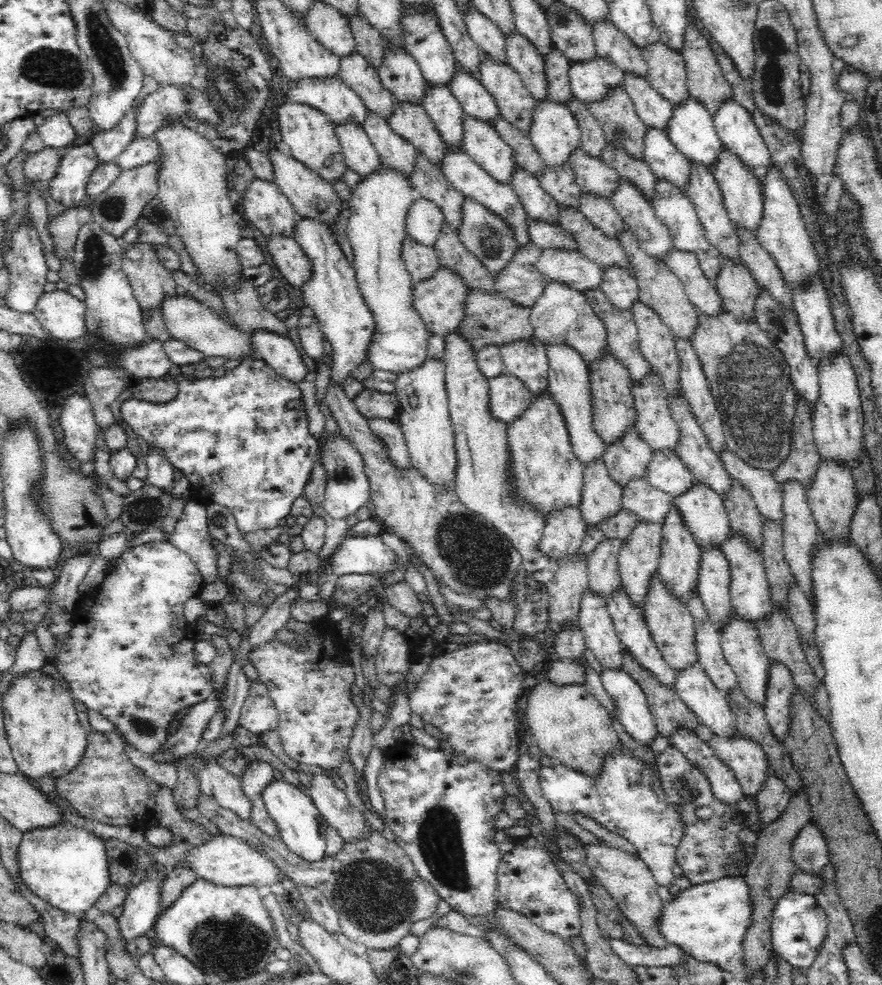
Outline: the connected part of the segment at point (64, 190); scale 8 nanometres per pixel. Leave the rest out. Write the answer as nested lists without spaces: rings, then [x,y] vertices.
[[[82,140],[66,150],[49,194],[65,208],[78,207],[87,198],[87,187],[99,161],[94,148]]]

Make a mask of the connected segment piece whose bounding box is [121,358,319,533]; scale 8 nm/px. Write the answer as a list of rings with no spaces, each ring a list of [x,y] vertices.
[[[246,359],[242,361],[237,368],[226,370],[224,376],[206,377],[198,379],[193,374],[180,374],[176,378],[179,391],[174,400],[166,402],[166,404],[154,404],[138,399],[128,399],[121,404],[121,414],[125,427],[132,429],[144,442],[147,442],[152,448],[157,448],[161,454],[166,456],[167,461],[174,468],[178,468],[182,474],[190,482],[193,496],[199,499],[204,505],[215,502],[230,509],[235,516],[237,527],[241,533],[254,532],[260,528],[274,528],[278,524],[280,518],[284,518],[290,514],[290,508],[294,504],[294,500],[300,497],[308,481],[310,480],[310,472],[316,460],[316,452],[318,452],[318,439],[310,433],[308,429],[308,416],[306,409],[287,408],[286,403],[290,400],[300,400],[302,392],[298,384],[294,384],[285,378],[282,378],[265,360],[262,359]]]

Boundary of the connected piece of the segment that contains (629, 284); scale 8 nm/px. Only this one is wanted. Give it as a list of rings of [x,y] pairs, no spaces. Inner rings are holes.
[[[612,266],[603,270],[602,289],[610,302],[620,310],[631,310],[634,302],[639,301],[639,290],[636,280],[628,271]]]

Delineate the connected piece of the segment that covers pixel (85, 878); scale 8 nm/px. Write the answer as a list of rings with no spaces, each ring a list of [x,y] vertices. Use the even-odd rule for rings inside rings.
[[[68,822],[23,833],[18,847],[19,875],[26,887],[64,912],[91,913],[94,903],[112,886],[105,840]]]

